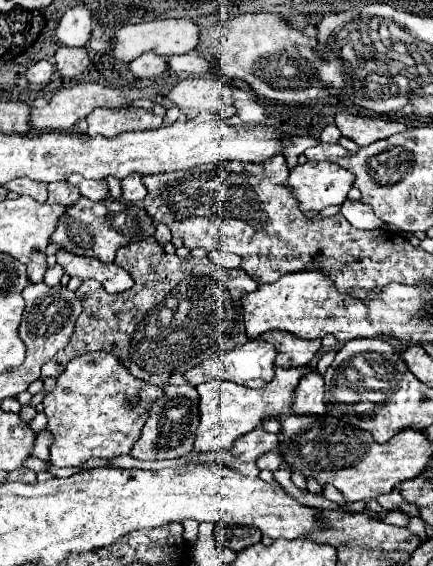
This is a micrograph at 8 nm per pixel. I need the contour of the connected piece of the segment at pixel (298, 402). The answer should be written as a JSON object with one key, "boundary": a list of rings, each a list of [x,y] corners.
{"boundary":[[[313,372],[301,378],[297,386],[297,394],[293,394],[293,412],[295,414],[325,414],[321,374]]]}

